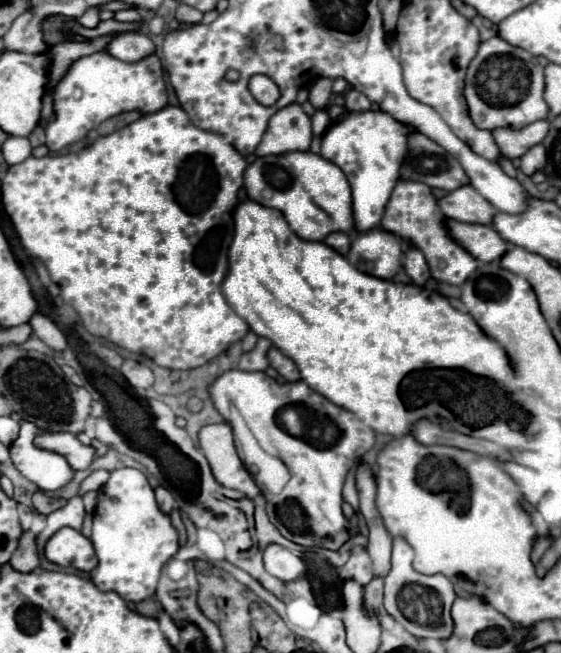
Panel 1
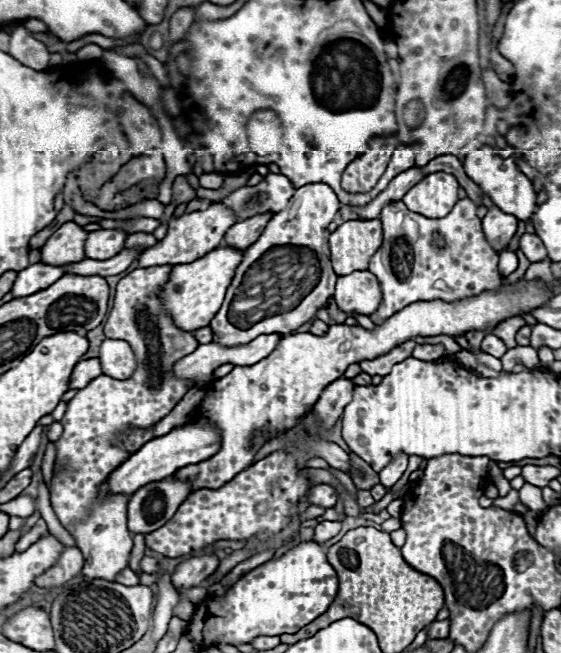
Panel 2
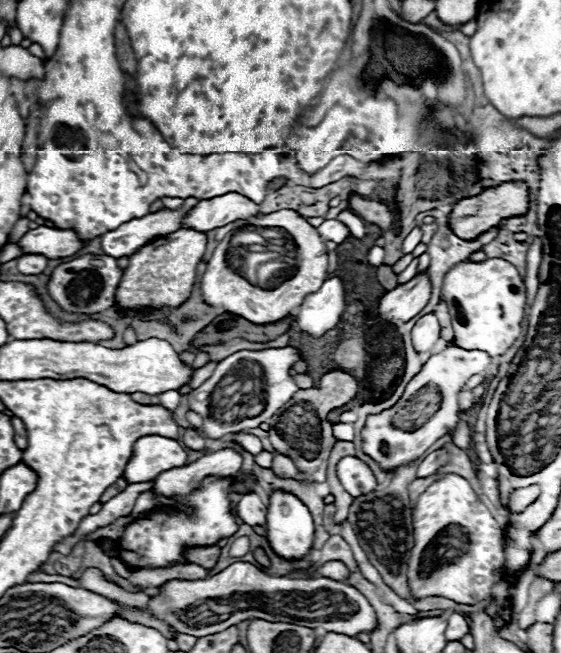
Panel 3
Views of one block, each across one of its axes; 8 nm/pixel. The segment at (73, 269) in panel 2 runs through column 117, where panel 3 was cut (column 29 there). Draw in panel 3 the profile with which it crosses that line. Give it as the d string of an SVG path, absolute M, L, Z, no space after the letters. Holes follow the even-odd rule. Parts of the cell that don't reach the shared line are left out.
M24 254L18 258L18 272L22 274L40 274L46 268L48 258L46 256L34 256L34 254Z

